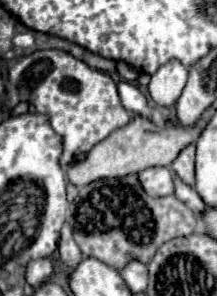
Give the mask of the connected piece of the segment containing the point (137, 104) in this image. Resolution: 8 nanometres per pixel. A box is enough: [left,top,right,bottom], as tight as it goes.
[118,80,150,116]

